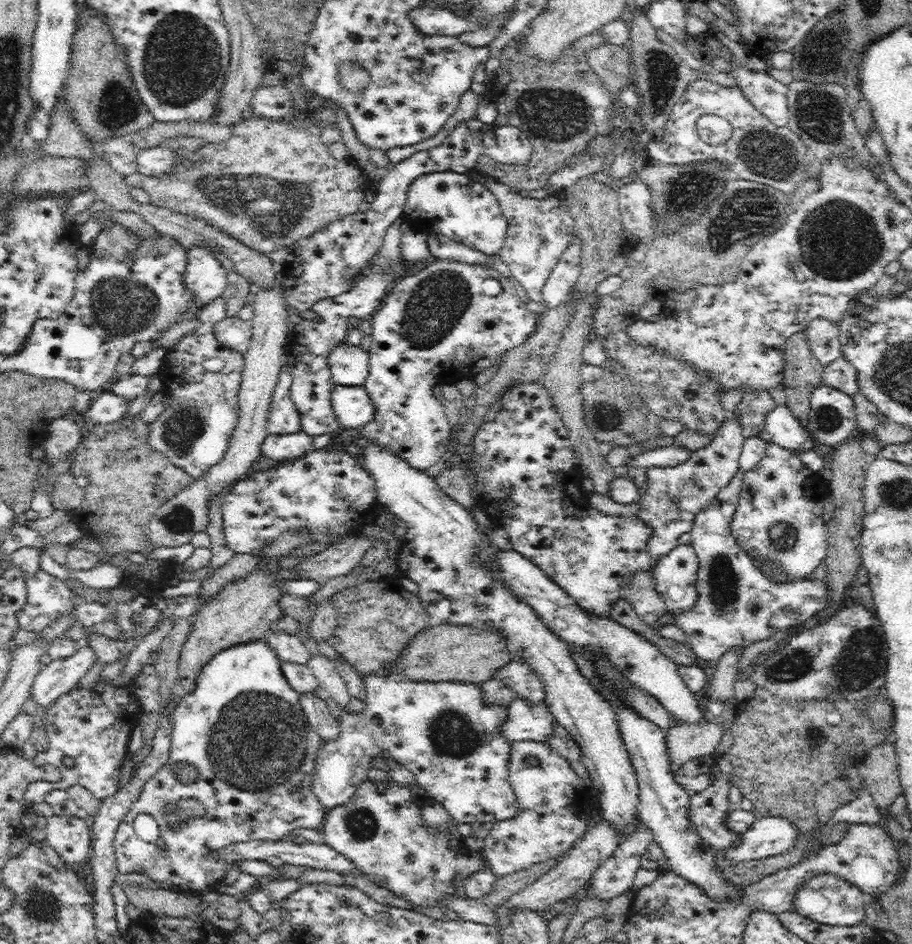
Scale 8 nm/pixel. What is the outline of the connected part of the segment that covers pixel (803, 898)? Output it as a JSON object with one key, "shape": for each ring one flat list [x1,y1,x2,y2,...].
{"shape":[[820,874,806,880,795,892,795,896,792,911,804,919,832,926,854,926,865,920,864,893,836,874]]}

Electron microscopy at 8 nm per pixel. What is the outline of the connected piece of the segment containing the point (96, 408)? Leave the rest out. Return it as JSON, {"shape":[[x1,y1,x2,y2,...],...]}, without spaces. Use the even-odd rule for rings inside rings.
{"shape":[[109,389,94,395,89,410,83,416,87,423,117,422,126,418,127,410,132,402,128,399,118,396]]}

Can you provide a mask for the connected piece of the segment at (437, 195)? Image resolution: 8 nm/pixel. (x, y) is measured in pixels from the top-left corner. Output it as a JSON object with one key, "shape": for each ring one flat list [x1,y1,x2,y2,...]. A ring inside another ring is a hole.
{"shape":[[467,172,422,174,409,186,403,215,411,218,406,220,410,229,446,236,487,255,499,254,508,226,508,219,492,191,486,185,474,182]]}

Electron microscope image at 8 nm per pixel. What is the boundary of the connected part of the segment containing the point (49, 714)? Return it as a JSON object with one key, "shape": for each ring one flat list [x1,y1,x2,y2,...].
{"shape":[[120,674,110,682,98,679,94,686,74,687,47,708,43,715,43,725,49,746,34,756,33,763,36,766,52,764,60,770,62,778,55,783,46,780,30,783,24,794,24,804,27,807,42,802,50,790,66,791,74,784,91,790,101,801,118,792,120,769,128,754,131,732,138,724,137,717,142,712,137,688,136,677,126,681]]}

